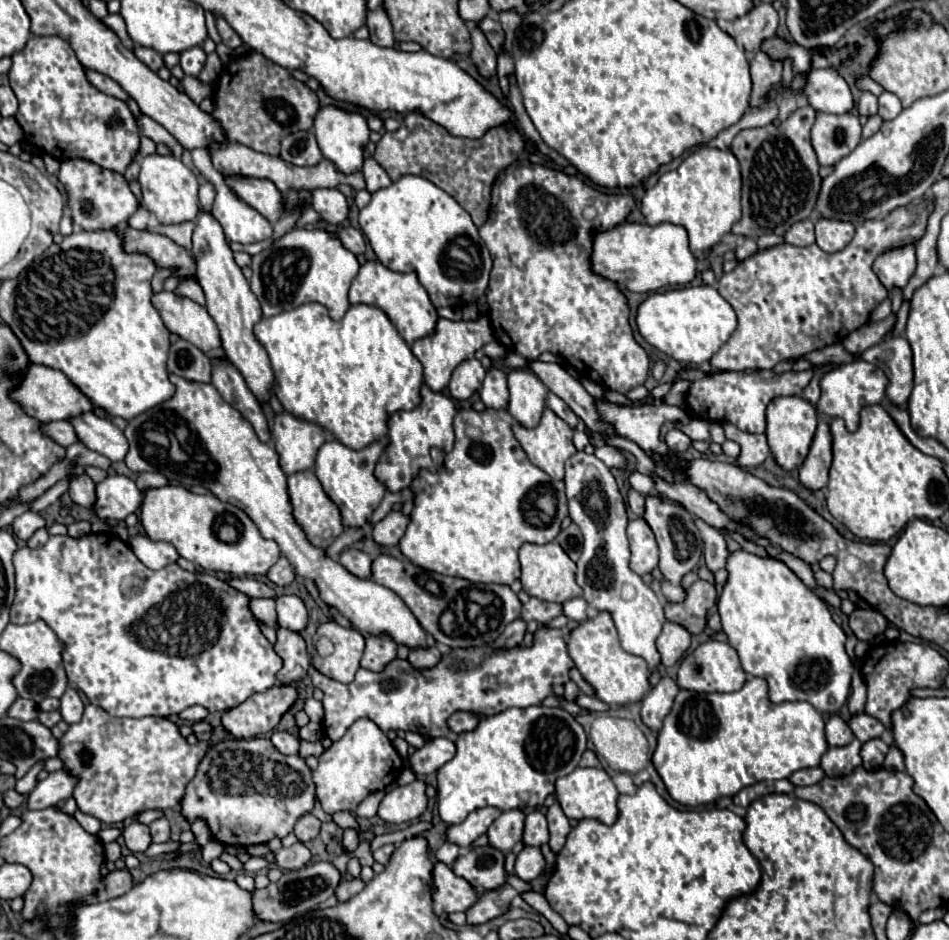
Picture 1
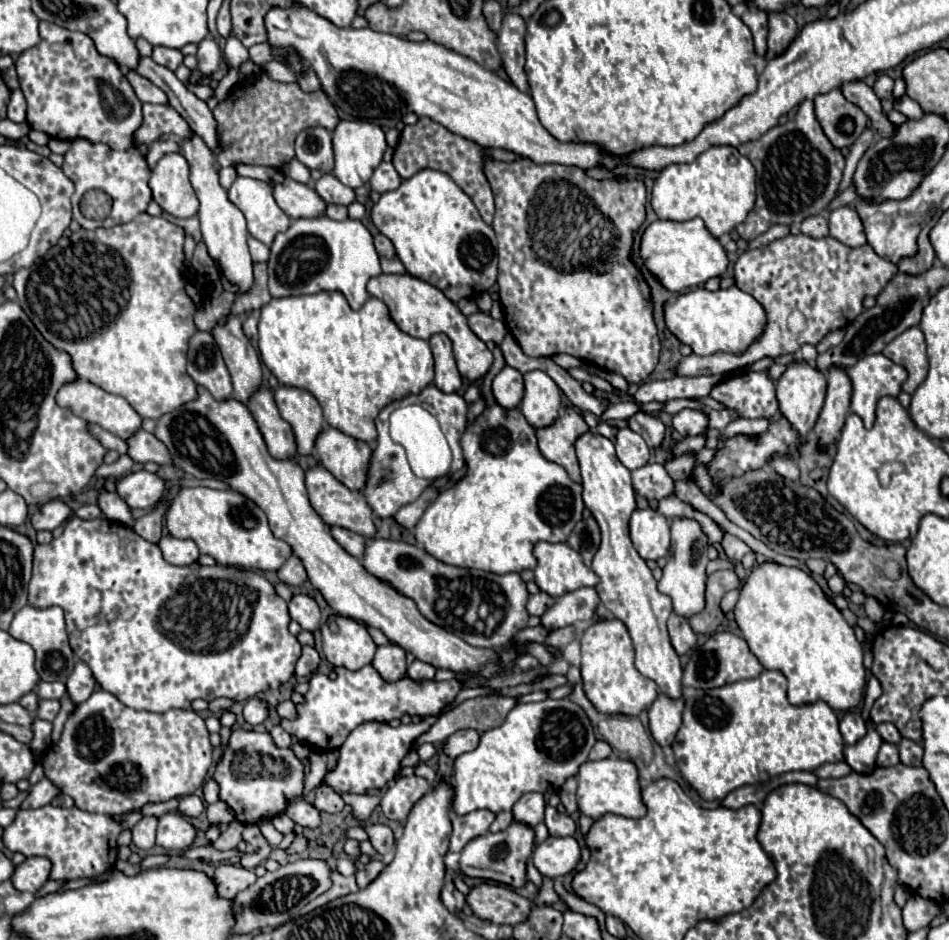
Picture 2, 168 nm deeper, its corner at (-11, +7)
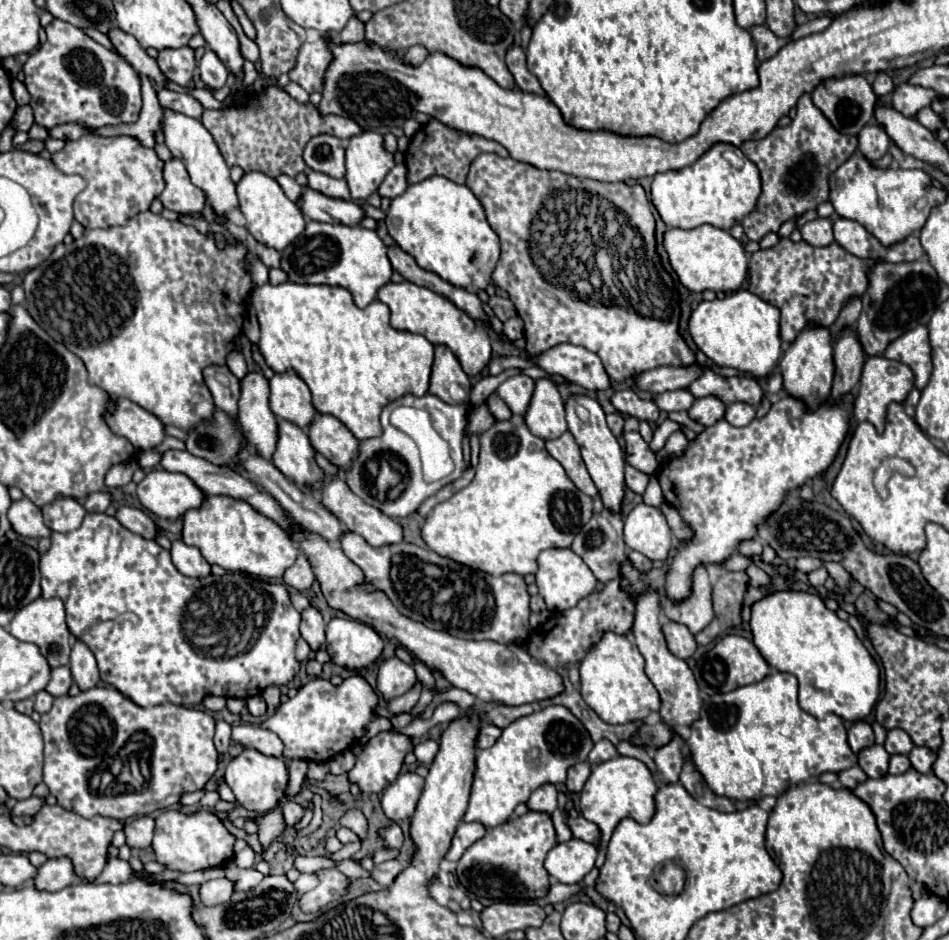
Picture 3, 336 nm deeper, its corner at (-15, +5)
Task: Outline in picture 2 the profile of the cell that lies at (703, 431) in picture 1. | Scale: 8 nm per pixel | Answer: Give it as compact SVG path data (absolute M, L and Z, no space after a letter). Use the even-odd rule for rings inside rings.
M724 408L722 412L720 410L706 410L706 414L710 416L710 424L708 424L708 428L718 428L720 432L732 422L732 418L734 418L734 410L730 410L730 408Z

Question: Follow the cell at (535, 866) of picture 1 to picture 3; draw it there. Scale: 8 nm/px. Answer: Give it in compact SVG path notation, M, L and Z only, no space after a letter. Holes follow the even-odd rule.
M568 840L556 844L546 860L544 866L550 876L554 876L562 884L578 884L582 878L594 868L598 850L594 844L588 844L584 840Z

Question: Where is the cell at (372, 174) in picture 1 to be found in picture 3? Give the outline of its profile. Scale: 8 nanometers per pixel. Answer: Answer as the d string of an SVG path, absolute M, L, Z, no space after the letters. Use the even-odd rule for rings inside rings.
M396 164L396 166L386 174L386 178L382 180L382 184L380 184L380 188L378 188L378 194L392 200L392 198L400 196L406 188L408 188L408 184L406 184L406 166L404 166L404 164Z

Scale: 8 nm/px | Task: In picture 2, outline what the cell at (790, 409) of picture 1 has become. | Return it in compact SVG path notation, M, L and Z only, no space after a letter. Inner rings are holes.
M806 360L790 362L786 372L776 382L776 398L780 404L780 412L784 414L784 418L788 418L788 422L792 422L800 436L808 436L810 430L814 428L816 418L824 404L824 396L826 396L826 374L816 370Z

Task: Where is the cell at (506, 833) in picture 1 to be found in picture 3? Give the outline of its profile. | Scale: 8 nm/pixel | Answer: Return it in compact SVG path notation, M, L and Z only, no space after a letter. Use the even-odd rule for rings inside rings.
M544 784L540 786L532 796L530 800L526 802L528 810L534 810L534 812L544 812L544 814L552 814L556 810L556 788L552 784Z

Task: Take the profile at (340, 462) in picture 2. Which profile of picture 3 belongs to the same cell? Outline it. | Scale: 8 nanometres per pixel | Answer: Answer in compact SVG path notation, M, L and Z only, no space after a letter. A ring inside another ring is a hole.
M318 414L310 424L308 434L314 450L320 452L328 462L340 470L352 468L352 460L356 460L356 452L360 452L360 442L340 420L328 414Z

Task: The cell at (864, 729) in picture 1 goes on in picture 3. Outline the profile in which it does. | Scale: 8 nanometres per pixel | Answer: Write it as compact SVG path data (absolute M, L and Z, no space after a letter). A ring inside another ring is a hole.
M894 728L894 730L888 730L884 748L886 748L888 754L908 754L914 748L914 744L912 744L910 736L904 730Z

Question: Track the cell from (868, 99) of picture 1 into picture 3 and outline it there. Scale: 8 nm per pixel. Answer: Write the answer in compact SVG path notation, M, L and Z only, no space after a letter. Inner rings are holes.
M880 72L876 76L872 88L874 88L874 94L876 96L886 96L886 94L890 94L894 90L894 82L892 82L892 78L886 72Z

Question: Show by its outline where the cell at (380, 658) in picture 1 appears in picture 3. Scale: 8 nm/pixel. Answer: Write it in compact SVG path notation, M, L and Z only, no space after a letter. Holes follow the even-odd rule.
M396 656L384 660L378 668L378 692L386 700L404 694L414 686L414 682L416 682L414 668Z

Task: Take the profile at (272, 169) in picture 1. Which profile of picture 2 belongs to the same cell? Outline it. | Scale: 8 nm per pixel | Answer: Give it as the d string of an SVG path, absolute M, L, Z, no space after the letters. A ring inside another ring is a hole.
M140 56L136 72L140 76L148 78L152 84L156 84L158 88L162 88L168 94L170 106L188 122L188 126L196 134L200 134L204 138L204 142L208 142L212 152L220 150L218 138L216 138L216 122L212 118L210 108L206 106L204 100L196 98L196 94L192 90L188 90L188 86L182 84L172 70L156 64L152 58Z

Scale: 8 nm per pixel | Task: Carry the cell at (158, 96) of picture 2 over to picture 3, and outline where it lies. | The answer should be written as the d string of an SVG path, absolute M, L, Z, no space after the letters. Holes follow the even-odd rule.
M162 88L158 92L158 102L160 102L162 108L172 108L174 112L182 112L182 114L192 116L192 118L200 118L202 116L202 106L188 94L180 94L180 92Z

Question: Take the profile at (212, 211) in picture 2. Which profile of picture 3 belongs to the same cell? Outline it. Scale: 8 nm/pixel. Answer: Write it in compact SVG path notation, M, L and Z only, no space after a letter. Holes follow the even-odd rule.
M164 110L162 132L166 136L166 146L170 148L172 156L184 162L184 166L188 168L192 184L196 184L206 194L206 202L210 204L210 208L218 216L218 222L222 226L226 222L230 222L230 214L238 208L238 198L234 192L234 184L230 180L230 168L226 166L224 158L220 156L220 150L216 148L212 134L202 126L200 120L178 114L178 112L170 112L170 110Z

